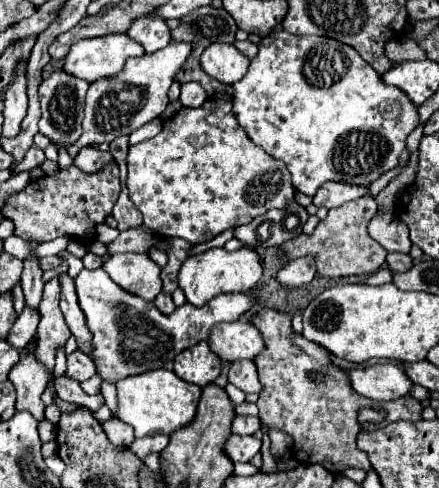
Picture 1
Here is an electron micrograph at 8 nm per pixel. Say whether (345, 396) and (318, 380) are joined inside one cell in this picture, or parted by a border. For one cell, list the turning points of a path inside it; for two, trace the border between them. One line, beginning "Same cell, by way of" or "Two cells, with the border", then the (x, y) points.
Same cell, by way of (330, 393)

